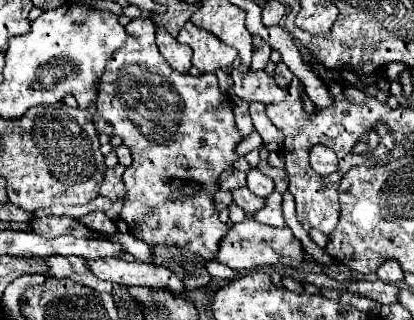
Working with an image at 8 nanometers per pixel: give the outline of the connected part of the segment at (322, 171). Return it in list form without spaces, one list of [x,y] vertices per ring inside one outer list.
[[[313,145],[309,149],[309,162],[313,170],[321,176],[337,171],[337,155],[323,145]]]

